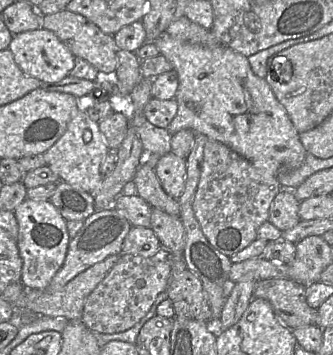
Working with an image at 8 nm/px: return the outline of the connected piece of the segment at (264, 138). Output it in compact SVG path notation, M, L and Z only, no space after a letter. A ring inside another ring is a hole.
M167 34L157 37L154 43L159 53L171 63L178 76L175 97L177 114L167 128L171 135L183 129L190 129L195 134L202 134L208 139L225 144L255 168L268 171L275 177L281 172L292 171L303 163L307 151L300 141L300 133L266 80L254 74L247 57L222 45L207 47L189 44L173 39Z

